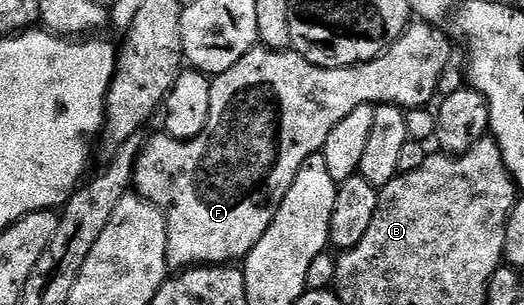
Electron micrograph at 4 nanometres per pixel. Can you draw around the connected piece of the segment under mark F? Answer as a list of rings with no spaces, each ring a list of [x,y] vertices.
[[[413,23],[390,49],[386,49],[375,59],[362,61],[360,65],[342,69],[324,69],[318,65],[312,65],[295,51],[258,47],[252,49],[247,55],[243,55],[243,59],[239,59],[239,63],[235,63],[235,67],[216,74],[212,78],[211,115],[207,119],[207,127],[203,127],[201,134],[190,141],[180,141],[170,137],[164,131],[158,132],[158,137],[144,144],[142,153],[138,157],[136,171],[133,173],[133,189],[152,205],[159,207],[162,211],[167,211],[167,263],[170,270],[184,271],[199,265],[227,265],[240,262],[245,258],[253,250],[255,243],[259,243],[259,239],[263,239],[267,227],[271,227],[287,191],[291,191],[291,183],[295,183],[295,175],[299,175],[299,167],[303,167],[303,163],[307,163],[307,159],[311,159],[311,155],[321,152],[323,143],[327,143],[327,135],[331,135],[331,131],[335,131],[336,125],[341,120],[347,119],[347,115],[351,115],[351,111],[355,111],[355,107],[364,105],[374,107],[398,105],[399,108],[406,111],[428,106],[429,100],[438,96],[439,79],[454,56],[452,43],[454,44],[450,34],[444,28],[432,23]]]

